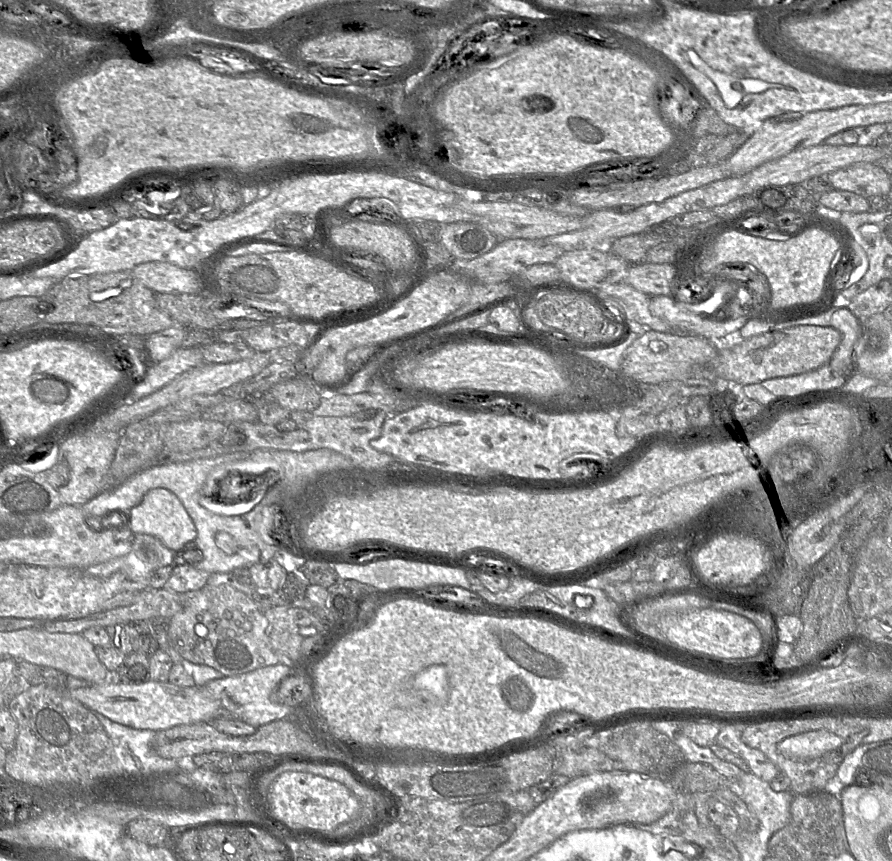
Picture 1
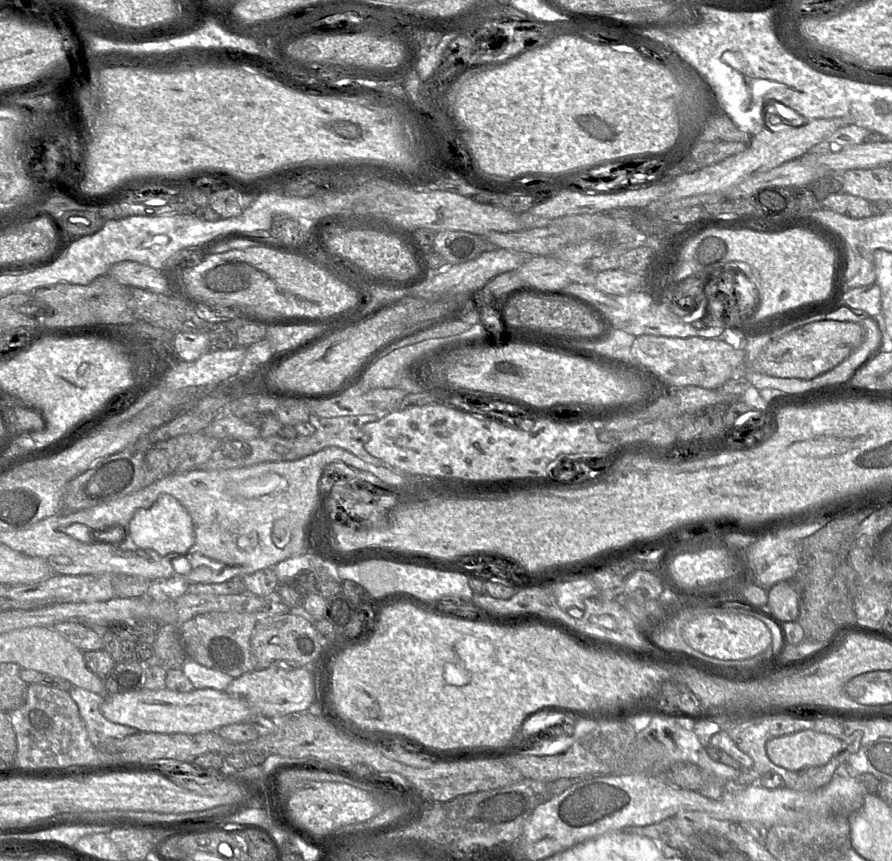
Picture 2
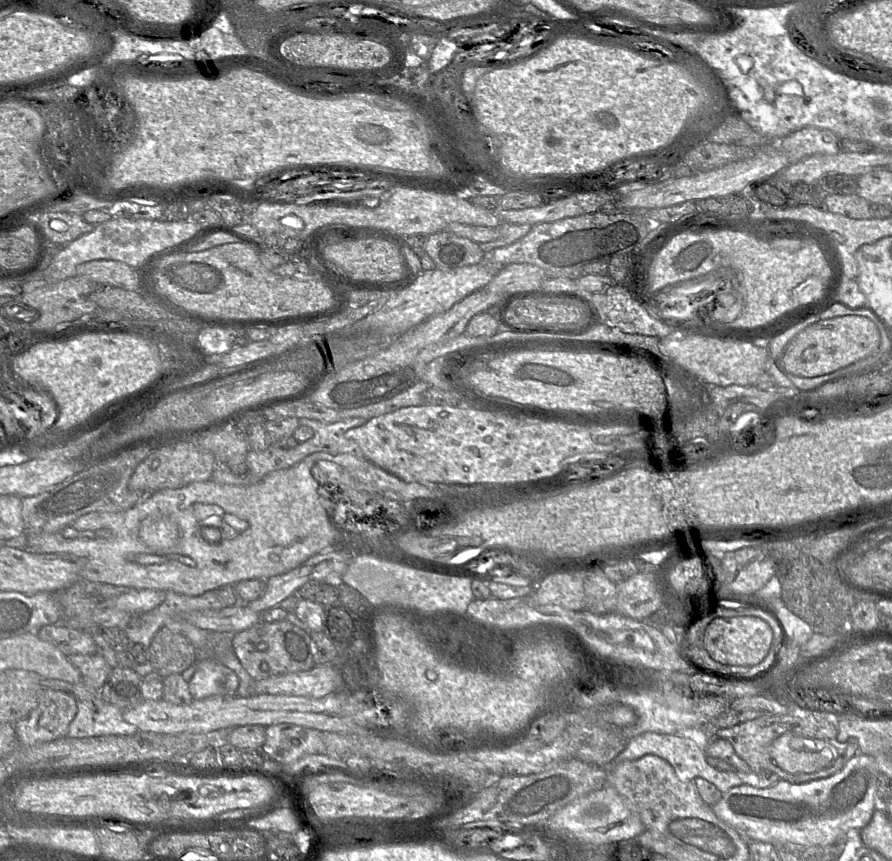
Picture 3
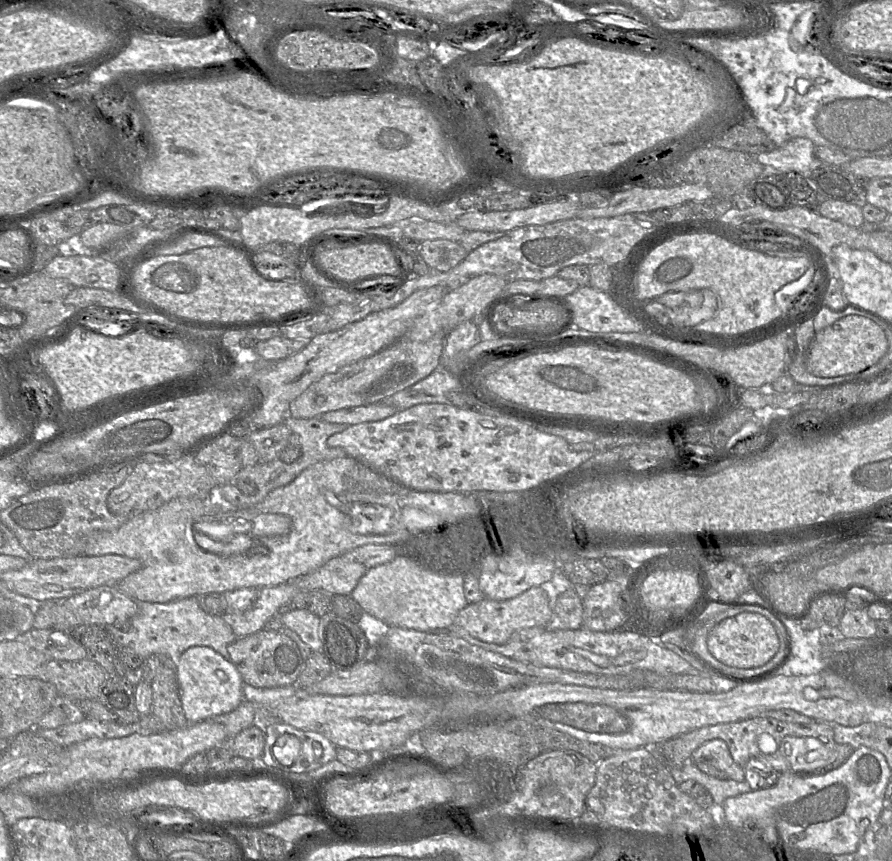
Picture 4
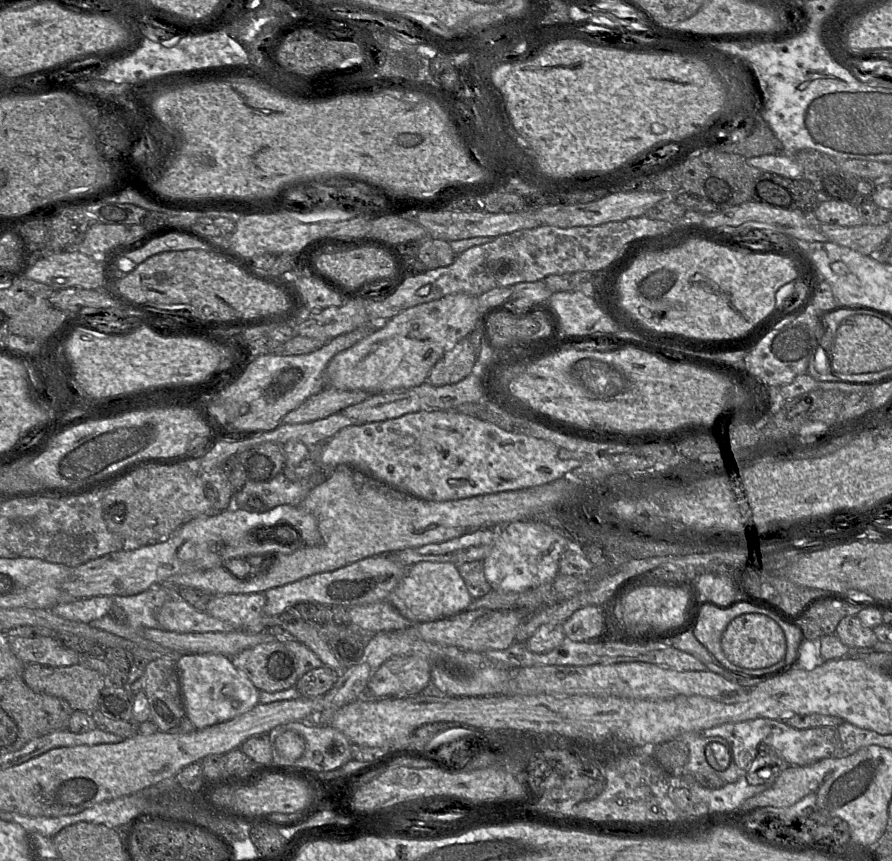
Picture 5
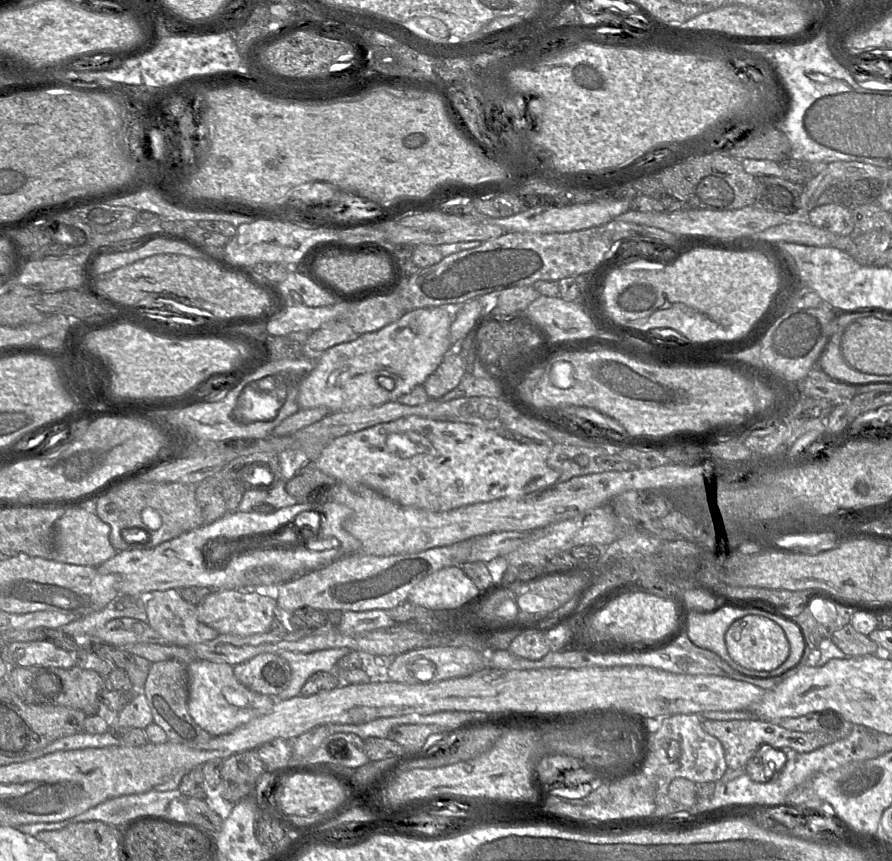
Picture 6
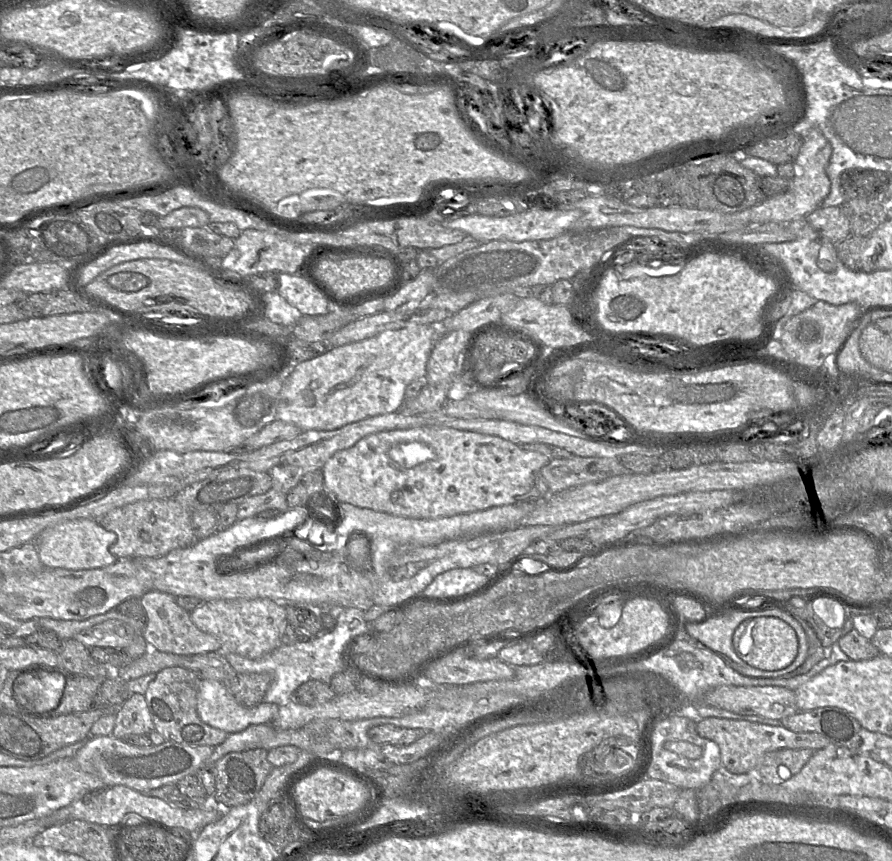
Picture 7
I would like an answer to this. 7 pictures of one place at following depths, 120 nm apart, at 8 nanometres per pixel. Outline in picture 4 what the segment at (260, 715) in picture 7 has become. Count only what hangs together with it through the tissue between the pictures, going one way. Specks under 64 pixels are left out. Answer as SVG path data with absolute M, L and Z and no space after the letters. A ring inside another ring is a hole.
M193 646L175 661L178 693L189 723L234 710L243 700L243 679L236 666L208 646Z

